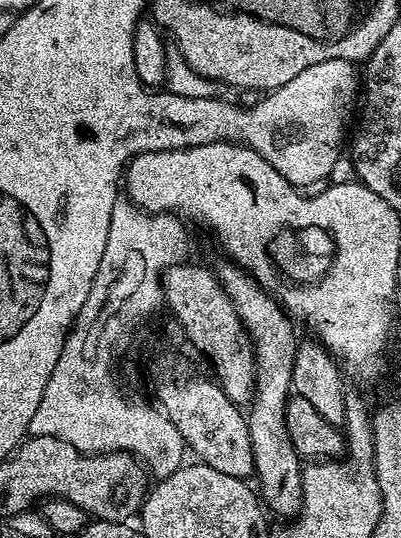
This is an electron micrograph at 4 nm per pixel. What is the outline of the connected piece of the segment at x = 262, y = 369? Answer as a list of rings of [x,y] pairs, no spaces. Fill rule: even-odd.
[[[233,268],[220,273],[220,280],[230,296],[230,302],[236,307],[236,315],[240,315],[242,326],[254,343],[256,384],[252,390],[252,404],[246,422],[248,439],[252,439],[252,459],[259,485],[257,488],[265,508],[271,514],[274,512],[276,516],[282,517],[278,519],[294,519],[302,512],[302,470],[298,452],[292,447],[292,439],[288,435],[286,407],[292,397],[294,356],[300,341],[294,338],[295,322],[281,304],[249,272]]]

